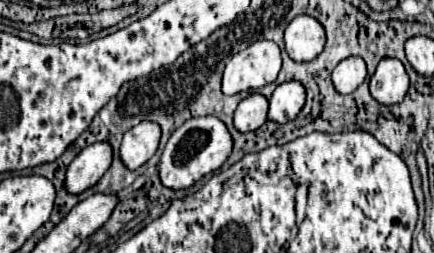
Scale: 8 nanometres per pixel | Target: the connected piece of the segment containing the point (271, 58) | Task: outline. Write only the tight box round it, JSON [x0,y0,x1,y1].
[222,40,282,94]

